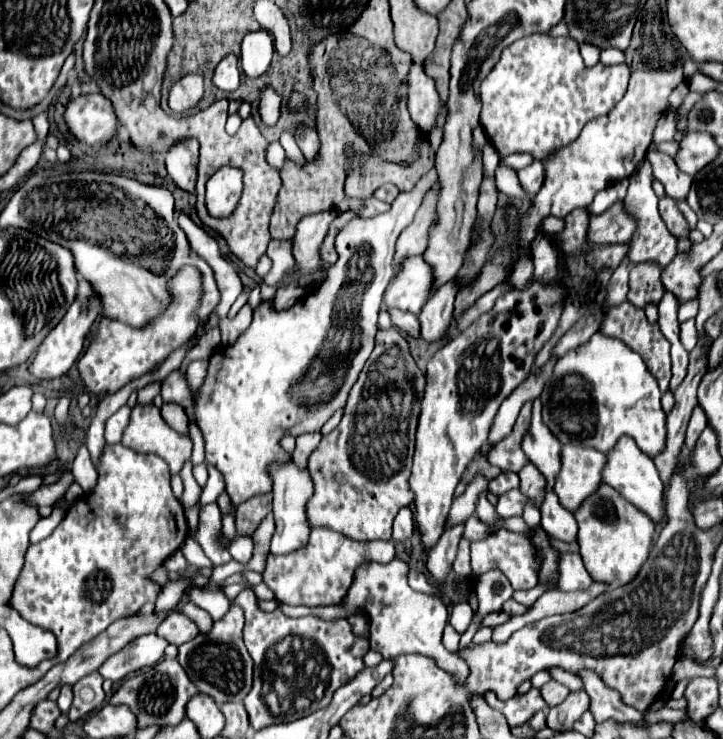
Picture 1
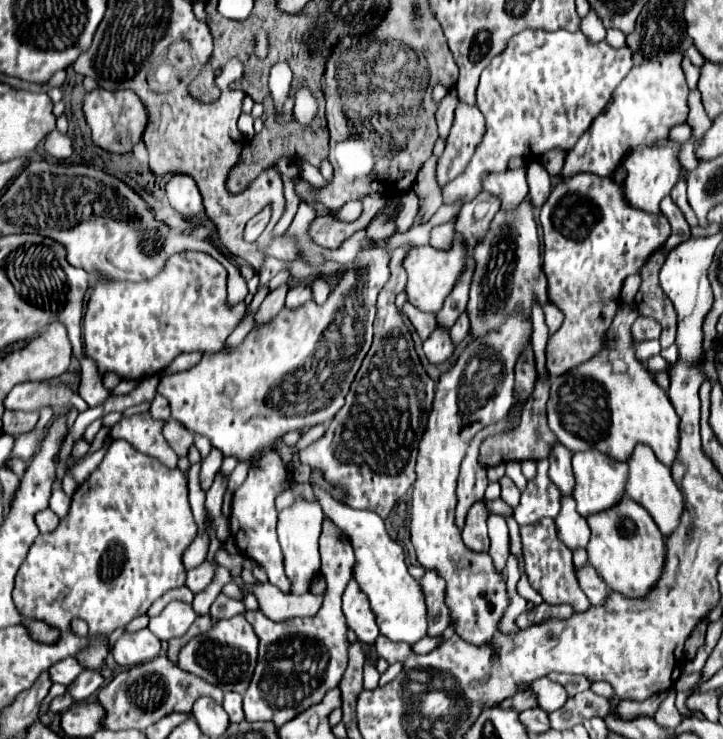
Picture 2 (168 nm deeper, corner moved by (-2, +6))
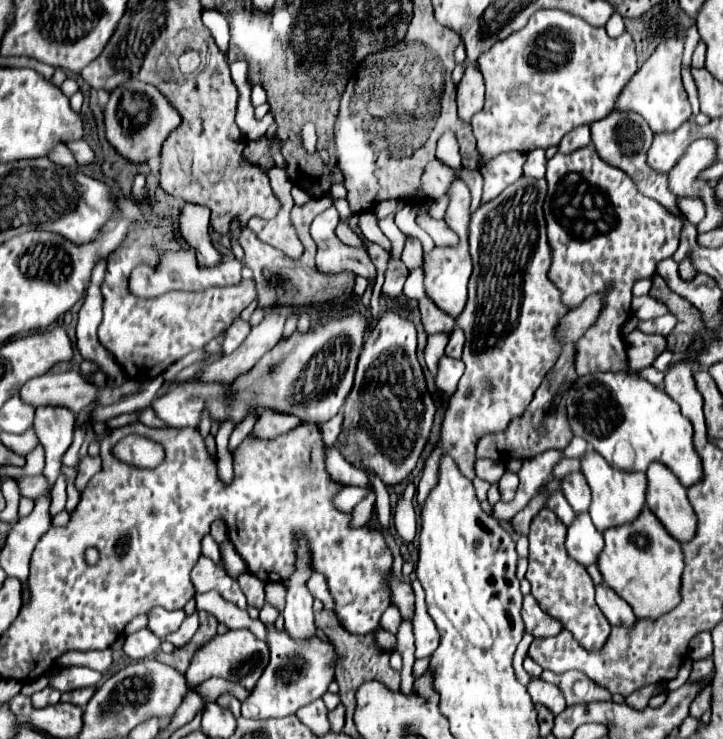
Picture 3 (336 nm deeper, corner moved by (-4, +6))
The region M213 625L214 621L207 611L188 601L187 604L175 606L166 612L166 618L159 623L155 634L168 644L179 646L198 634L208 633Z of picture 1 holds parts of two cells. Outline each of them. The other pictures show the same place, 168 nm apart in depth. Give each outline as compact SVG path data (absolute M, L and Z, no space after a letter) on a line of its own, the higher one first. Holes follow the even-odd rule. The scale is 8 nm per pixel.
M188 601L187 604L179 605L179 609L182 613L186 614L189 619L196 623L197 628L199 628L199 634L208 633L214 625L211 615L190 601Z
M178 605L166 612L166 618L159 623L155 634L165 639L168 644L179 646L194 639L199 634L199 628L193 620L180 611Z

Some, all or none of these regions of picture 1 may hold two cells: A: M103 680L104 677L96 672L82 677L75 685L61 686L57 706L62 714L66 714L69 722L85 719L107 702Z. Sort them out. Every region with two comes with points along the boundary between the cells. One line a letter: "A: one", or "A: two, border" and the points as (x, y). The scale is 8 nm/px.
A: two, border (73, 685), (71, 688), (72, 699), (70, 707), (65, 713)

